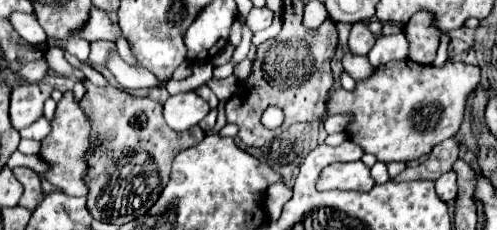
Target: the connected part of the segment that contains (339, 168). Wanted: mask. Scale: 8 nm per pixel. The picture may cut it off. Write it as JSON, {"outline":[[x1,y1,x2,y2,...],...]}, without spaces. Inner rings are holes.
{"outline":[[357,160,357,162,335,162,327,166,319,180,319,190,357,190,357,192,369,192,375,186,369,168]]}

